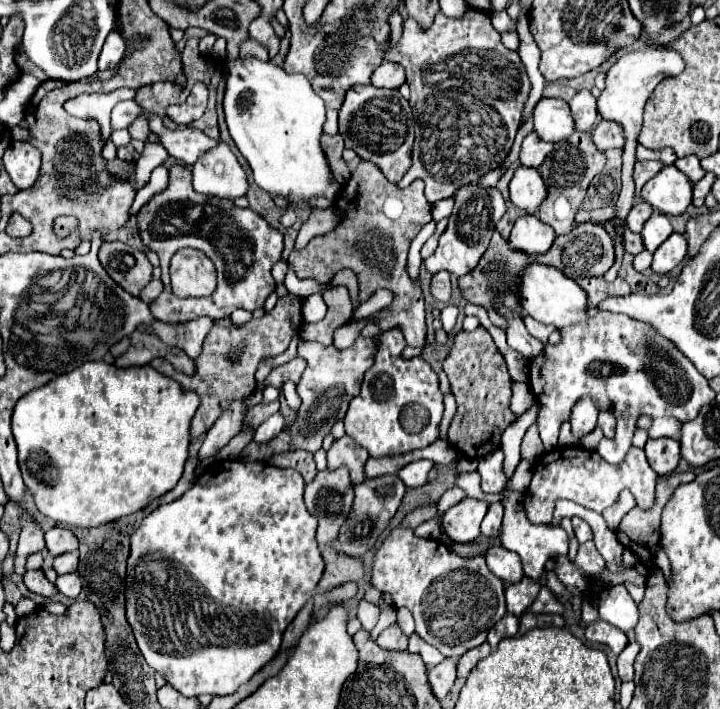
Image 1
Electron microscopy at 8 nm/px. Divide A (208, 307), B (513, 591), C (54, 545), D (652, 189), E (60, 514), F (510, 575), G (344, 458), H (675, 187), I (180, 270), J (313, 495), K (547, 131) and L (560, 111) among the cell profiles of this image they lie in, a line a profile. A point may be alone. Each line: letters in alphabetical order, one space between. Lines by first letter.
A
B
C
D H
E
F
G
I
J
K L

